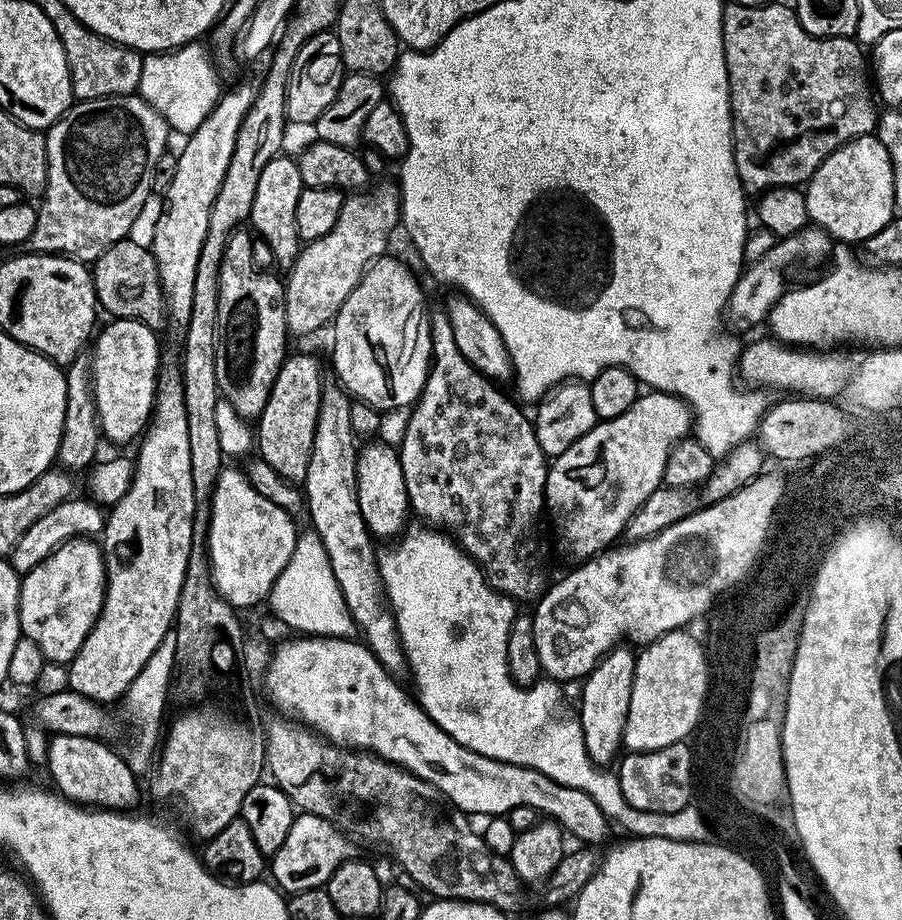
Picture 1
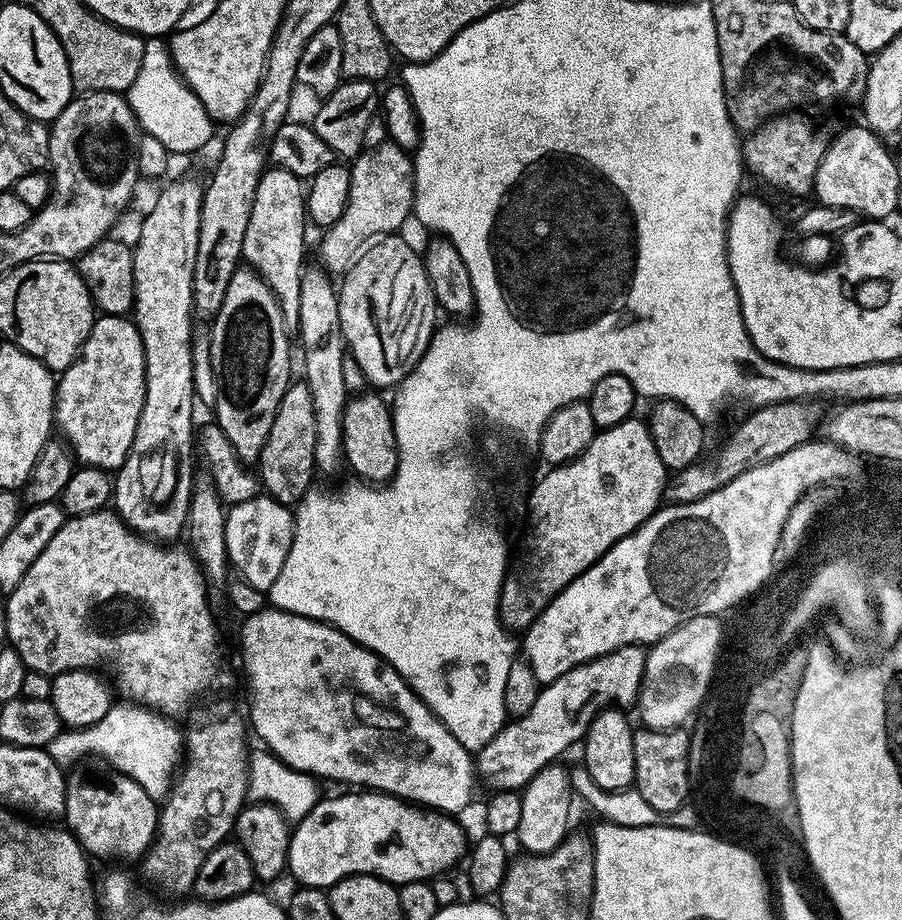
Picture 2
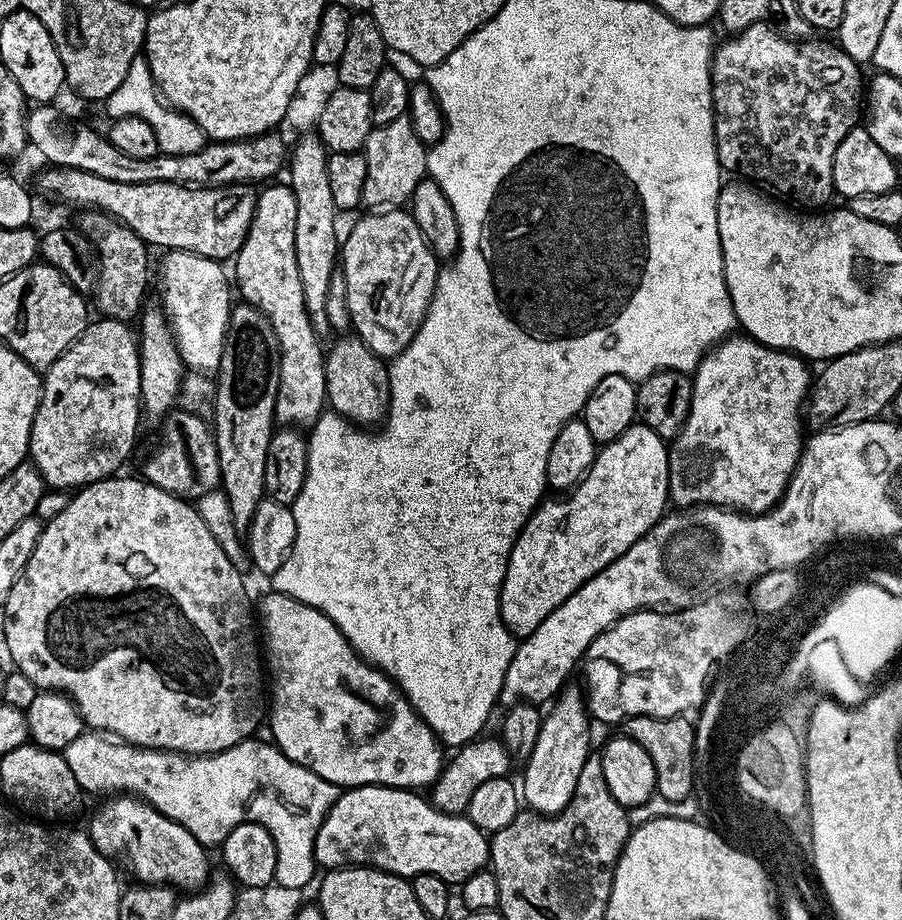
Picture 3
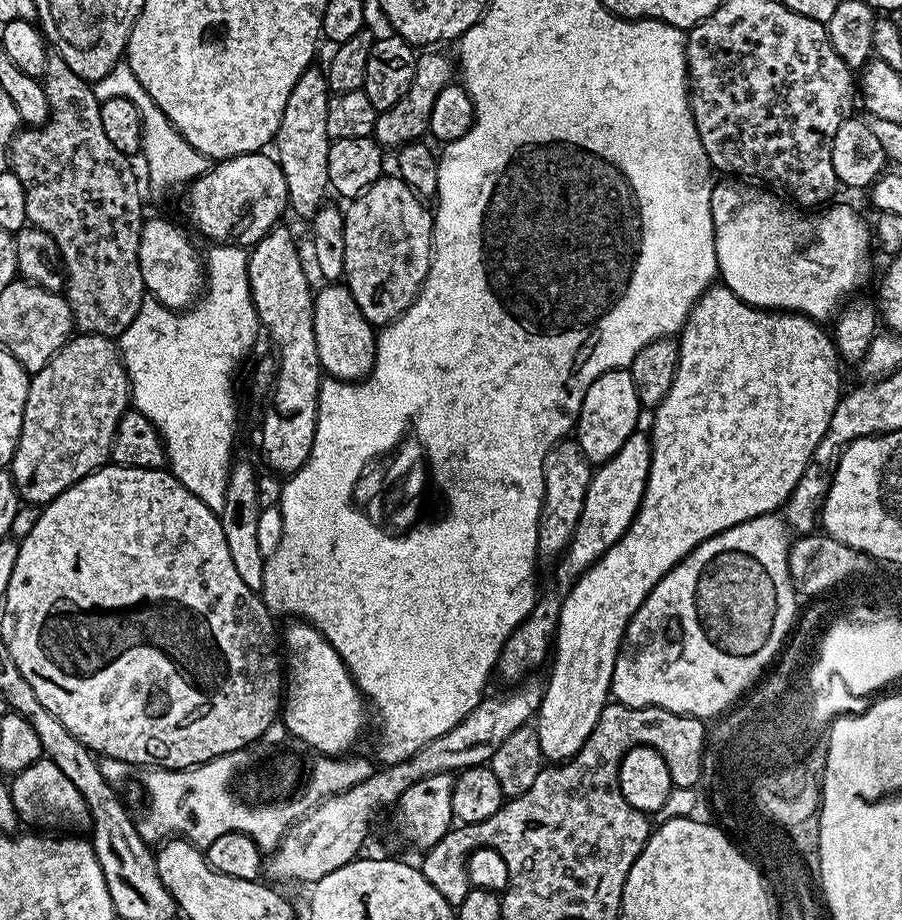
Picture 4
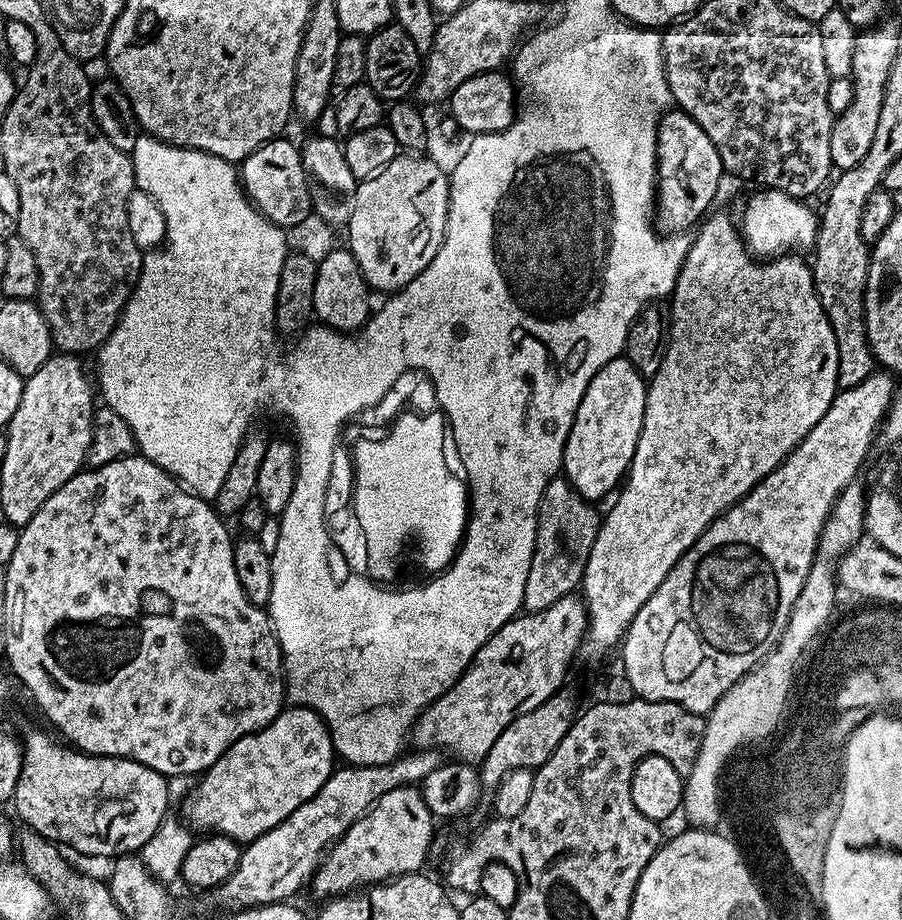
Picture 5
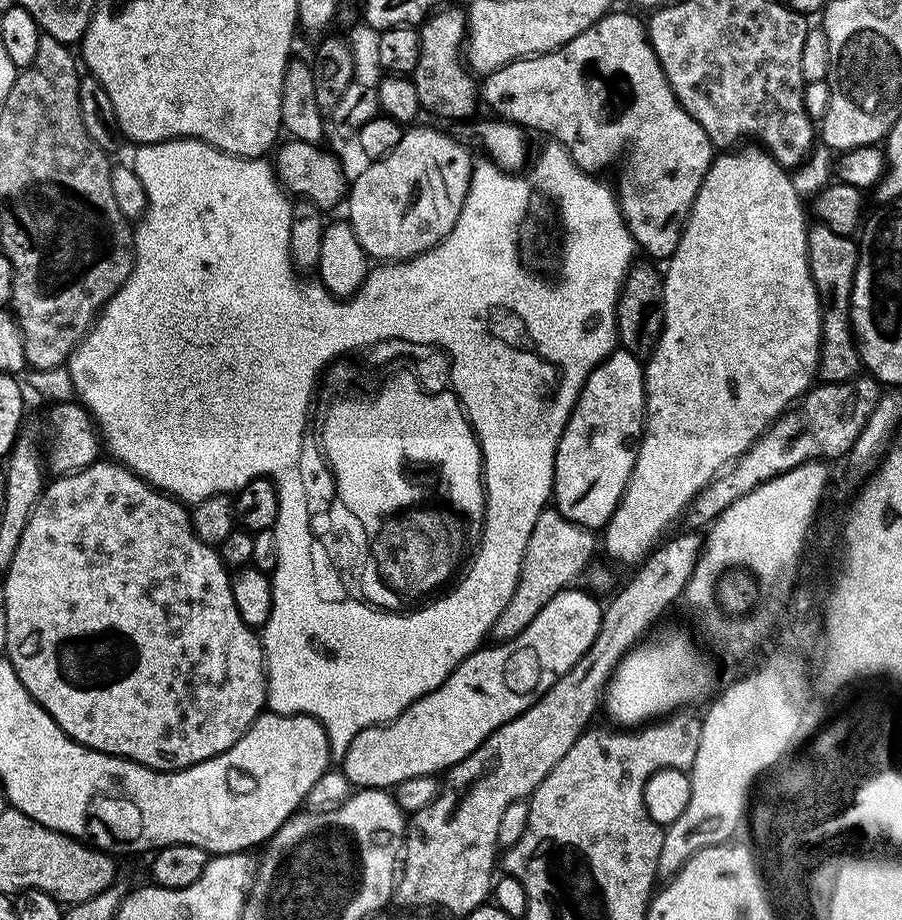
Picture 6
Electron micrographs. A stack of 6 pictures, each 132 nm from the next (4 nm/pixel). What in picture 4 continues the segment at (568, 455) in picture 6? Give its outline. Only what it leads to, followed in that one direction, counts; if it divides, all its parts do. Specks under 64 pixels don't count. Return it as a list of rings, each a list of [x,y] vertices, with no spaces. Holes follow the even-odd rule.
[[[628,370],[604,372],[586,390],[586,398],[580,407],[580,418],[574,429],[574,439],[582,454],[593,465],[604,464],[637,431],[642,405],[634,390],[632,373]]]

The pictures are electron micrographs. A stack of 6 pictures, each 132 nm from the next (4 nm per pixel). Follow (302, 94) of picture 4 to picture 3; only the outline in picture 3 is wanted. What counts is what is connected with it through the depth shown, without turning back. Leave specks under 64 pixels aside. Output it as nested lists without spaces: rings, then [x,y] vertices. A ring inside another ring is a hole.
[[[319,135],[304,136],[290,148],[290,187],[294,202],[298,202],[298,218],[294,218],[294,255],[298,257],[298,276],[302,278],[302,294],[306,297],[306,310],[316,335],[329,335],[326,316],[326,294],[330,289],[330,278],[338,272],[338,236],[336,240],[336,215],[338,209],[330,194],[330,155]]]

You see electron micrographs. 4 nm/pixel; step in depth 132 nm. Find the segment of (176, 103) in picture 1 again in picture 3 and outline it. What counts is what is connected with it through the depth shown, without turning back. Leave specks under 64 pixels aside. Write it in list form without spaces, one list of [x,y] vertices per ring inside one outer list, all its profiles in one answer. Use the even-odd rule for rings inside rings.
[[[143,55],[136,56],[134,62],[130,62],[130,70],[126,70],[122,86],[118,86],[118,90],[108,96],[106,104],[109,106],[109,117],[137,116],[150,122],[154,134],[158,134],[158,146],[163,155],[188,155],[204,148],[206,137],[202,129],[189,116],[162,102],[162,97],[156,90],[156,83],[152,81],[150,66]]]

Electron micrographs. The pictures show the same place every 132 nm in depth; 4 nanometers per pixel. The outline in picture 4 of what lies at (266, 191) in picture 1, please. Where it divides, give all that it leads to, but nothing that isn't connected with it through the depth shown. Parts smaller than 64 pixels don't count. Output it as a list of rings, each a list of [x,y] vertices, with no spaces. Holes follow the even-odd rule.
[[[277,226],[267,232],[251,249],[248,258],[248,281],[252,291],[252,301],[256,304],[256,318],[261,325],[280,343],[278,363],[276,365],[276,383],[273,384],[270,399],[267,401],[268,413],[260,424],[260,448],[264,451],[264,460],[284,478],[295,476],[298,470],[310,458],[314,446],[314,434],[318,422],[318,394],[322,369],[318,342],[314,332],[314,288],[308,285],[308,272],[300,261],[300,252],[296,249],[296,240],[285,226]]]

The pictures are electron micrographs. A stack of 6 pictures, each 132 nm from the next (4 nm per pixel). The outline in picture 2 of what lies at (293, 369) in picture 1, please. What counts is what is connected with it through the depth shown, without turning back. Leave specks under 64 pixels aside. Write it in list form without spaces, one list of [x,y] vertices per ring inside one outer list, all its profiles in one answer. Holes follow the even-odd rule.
[[[303,382],[289,383],[258,461],[258,475],[263,491],[273,500],[280,504],[295,506],[303,500],[309,488],[313,487],[312,476],[317,475],[315,441],[314,402],[310,398],[308,385]]]

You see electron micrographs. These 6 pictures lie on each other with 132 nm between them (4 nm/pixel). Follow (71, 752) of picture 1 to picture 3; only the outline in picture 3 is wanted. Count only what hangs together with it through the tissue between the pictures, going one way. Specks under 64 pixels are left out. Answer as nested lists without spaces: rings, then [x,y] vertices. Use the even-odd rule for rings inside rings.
[[[116,794],[105,800],[108,801],[93,814],[92,821],[86,825],[88,837],[101,854],[117,858],[124,851],[137,881],[146,884],[162,884],[177,890],[199,890],[208,883],[209,853],[194,838],[194,834],[190,834],[190,830],[166,818],[135,796]]]

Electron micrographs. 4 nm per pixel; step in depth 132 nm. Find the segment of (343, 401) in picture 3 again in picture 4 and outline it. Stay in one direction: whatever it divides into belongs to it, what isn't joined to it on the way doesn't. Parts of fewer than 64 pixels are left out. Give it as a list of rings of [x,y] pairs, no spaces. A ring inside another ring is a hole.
[[[328,282],[314,296],[314,332],[318,342],[321,369],[329,377],[345,382],[359,382],[376,367],[377,329],[354,302],[351,290],[343,283]]]

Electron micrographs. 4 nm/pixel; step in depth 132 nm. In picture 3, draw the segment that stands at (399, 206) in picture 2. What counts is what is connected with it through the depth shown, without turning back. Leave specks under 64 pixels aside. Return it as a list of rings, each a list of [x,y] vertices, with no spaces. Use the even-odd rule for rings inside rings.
[[[407,114],[394,118],[389,124],[373,127],[362,151],[366,158],[366,186],[362,201],[365,209],[407,205],[414,194],[414,186],[428,176],[428,148],[418,134],[414,134],[412,119]]]

